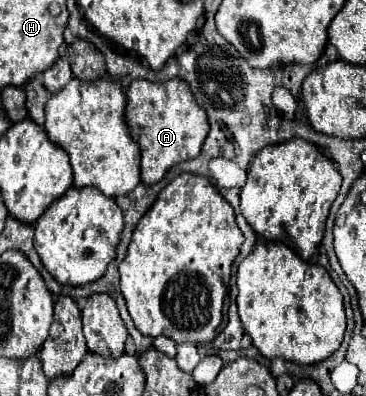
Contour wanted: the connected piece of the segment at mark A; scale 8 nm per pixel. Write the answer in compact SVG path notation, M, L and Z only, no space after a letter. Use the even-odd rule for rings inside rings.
M176 78L168 82L134 80L126 88L124 120L140 146L140 180L148 186L162 180L172 166L196 158L210 130L206 112L196 104L186 82Z

